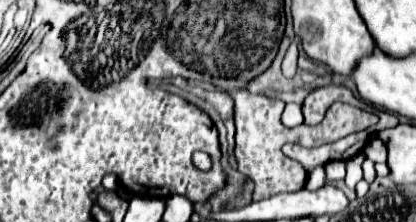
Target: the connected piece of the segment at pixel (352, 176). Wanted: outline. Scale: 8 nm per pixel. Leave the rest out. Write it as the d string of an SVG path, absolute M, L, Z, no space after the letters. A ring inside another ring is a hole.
M357 154L355 158L351 158L351 160L347 162L345 184L347 184L349 188L355 188L357 182L363 178L363 174L361 174L361 162L363 162L363 160L365 160L365 156L363 156L363 154Z

